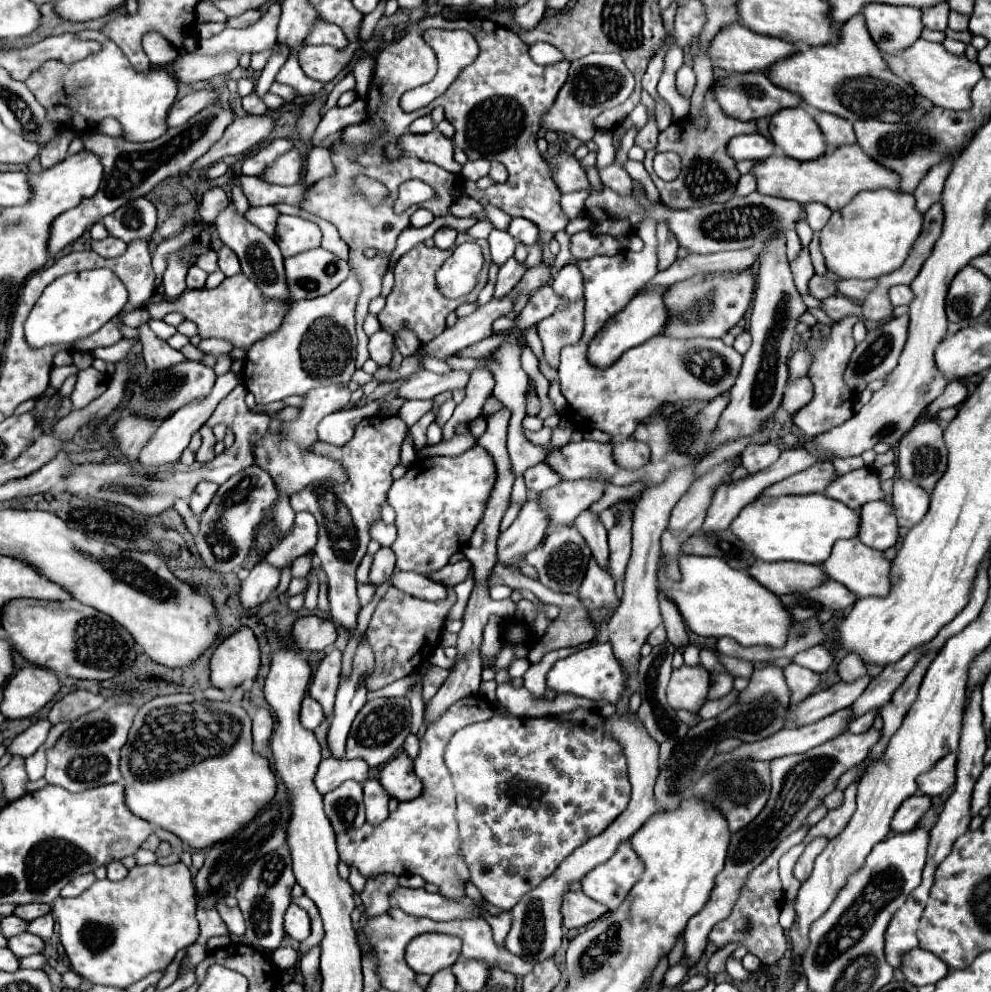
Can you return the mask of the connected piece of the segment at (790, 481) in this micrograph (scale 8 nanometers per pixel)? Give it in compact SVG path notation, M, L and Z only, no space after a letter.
M815 463L805 471L799 471L775 485L769 485L761 495L807 495L807 493L823 493L825 487L835 479L835 471L831 463Z

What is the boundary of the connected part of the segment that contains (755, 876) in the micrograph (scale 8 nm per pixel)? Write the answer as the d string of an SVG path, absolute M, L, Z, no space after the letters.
M803 825L801 829L797 829L795 833L791 833L787 839L783 839L779 843L779 847L759 865L751 871L745 887L741 889L741 895L731 911L731 915L725 921L719 921L713 931L709 933L709 941L713 941L717 947L723 947L727 943L741 943L749 949L749 953L753 953L755 957L759 957L759 961L763 965L773 965L777 963L783 953L787 951L787 939L783 933L783 927L779 925L779 913L781 913L781 903L783 903L783 889L781 889L781 879L777 873L777 861L781 859L781 855L785 855L793 845L801 843L803 837L807 835L809 825Z

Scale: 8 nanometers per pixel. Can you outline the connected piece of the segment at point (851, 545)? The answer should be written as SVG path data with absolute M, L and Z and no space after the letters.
M847 539L847 541L837 541L833 545L831 557L823 563L825 573L829 579L845 585L849 591L853 591L859 597L867 595L885 595L891 589L891 561L885 559L883 551L875 551L867 545L863 545L859 539Z

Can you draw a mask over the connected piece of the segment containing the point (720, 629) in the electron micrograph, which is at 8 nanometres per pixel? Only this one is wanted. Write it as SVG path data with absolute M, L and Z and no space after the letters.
M683 555L679 559L679 567L683 579L673 583L659 573L659 589L677 603L687 627L693 633L717 639L731 637L741 645L785 645L787 629L791 629L795 619L791 619L791 613L783 609L779 597L759 585L749 573L731 569L719 557Z

